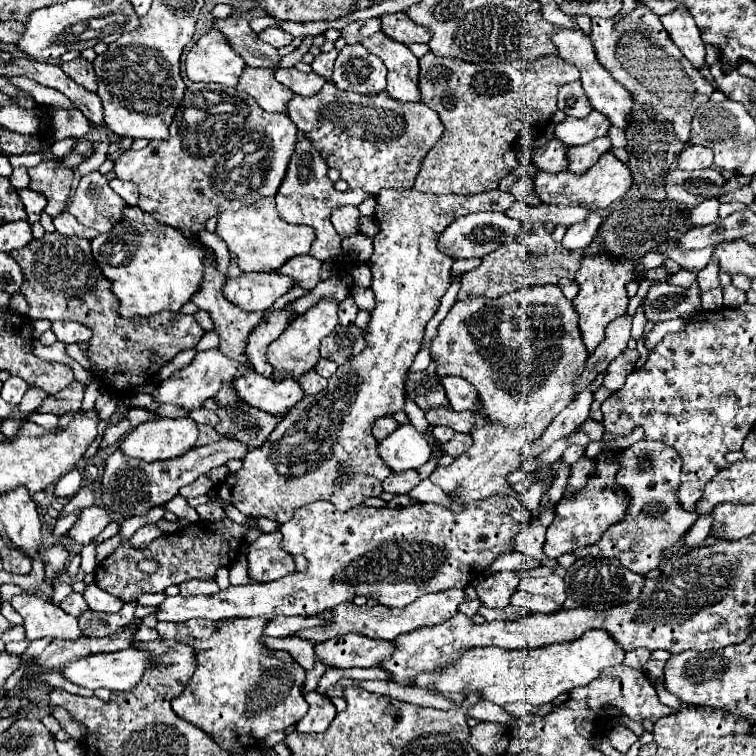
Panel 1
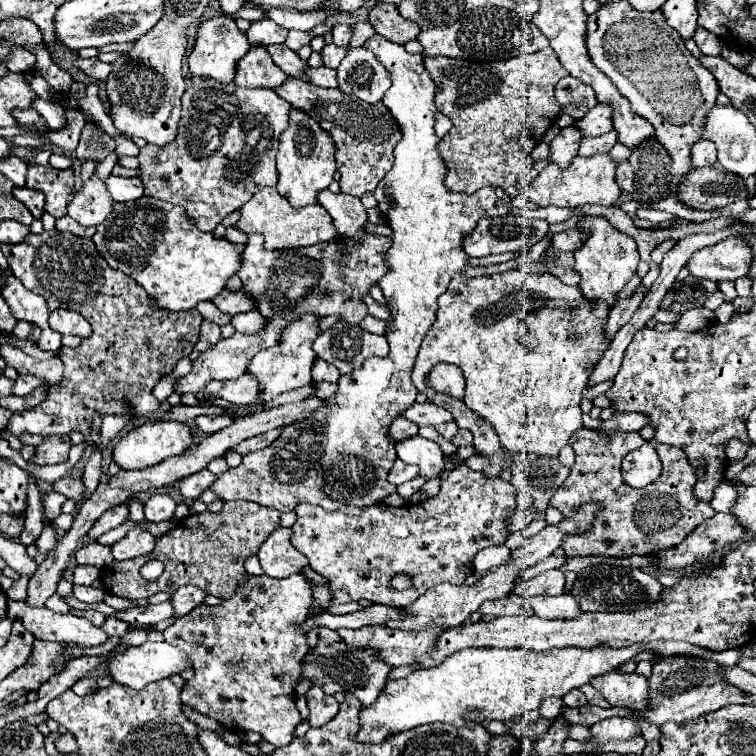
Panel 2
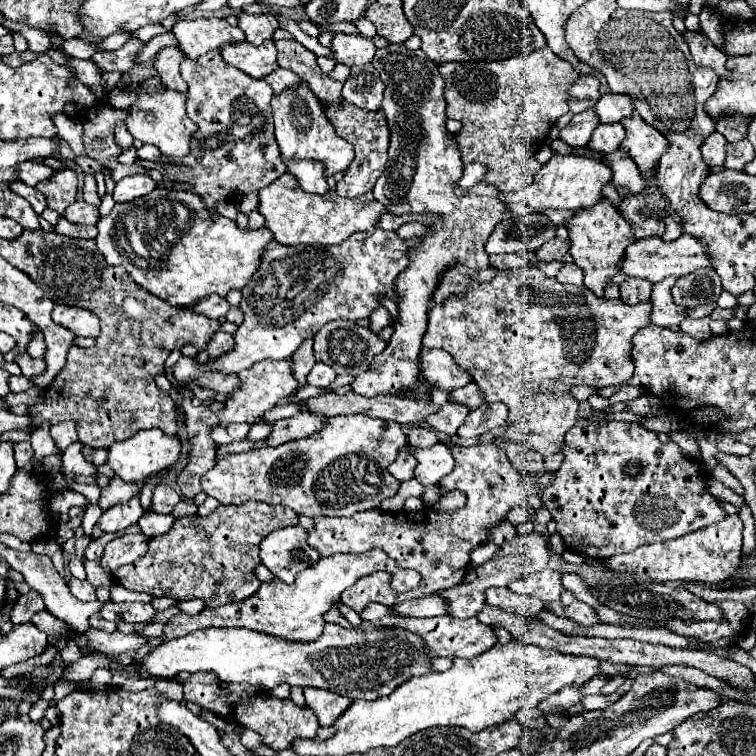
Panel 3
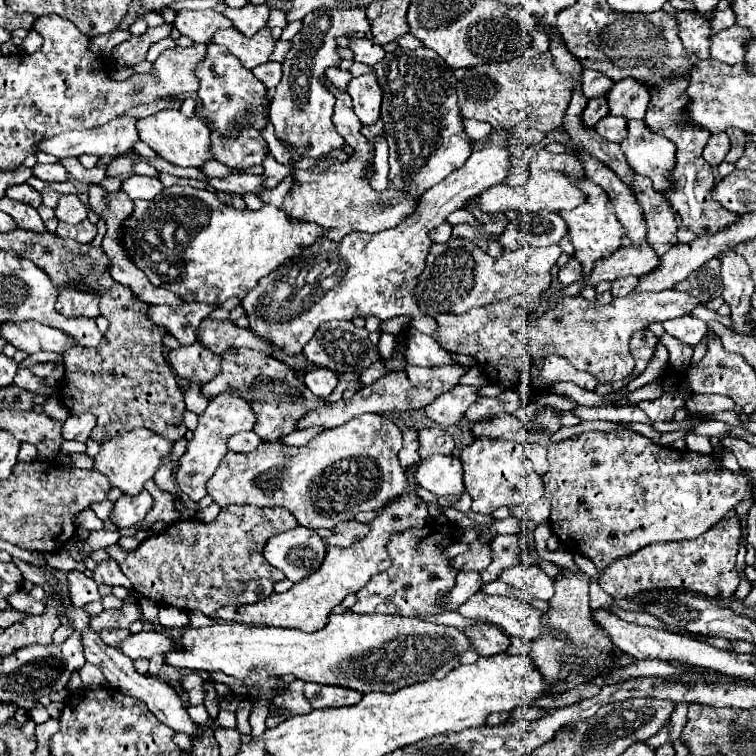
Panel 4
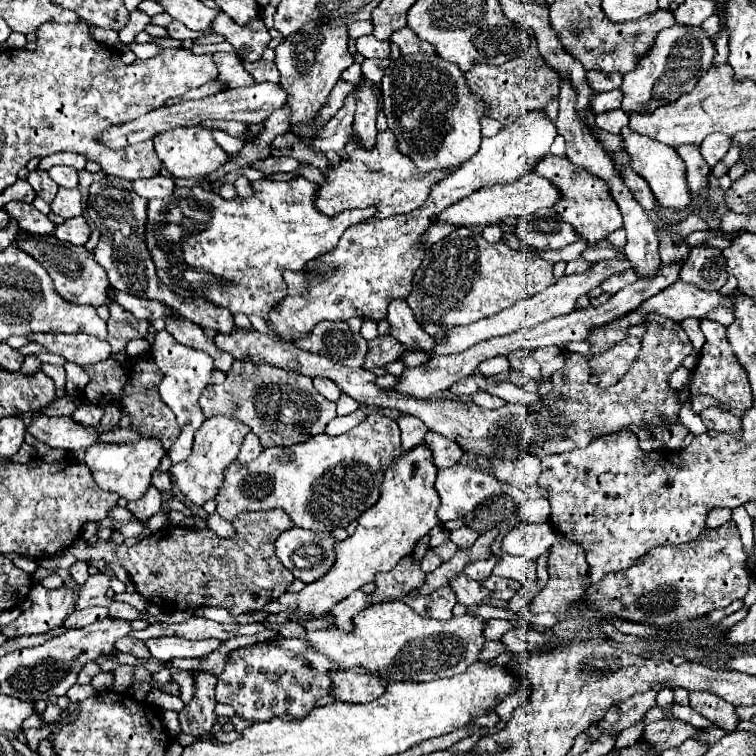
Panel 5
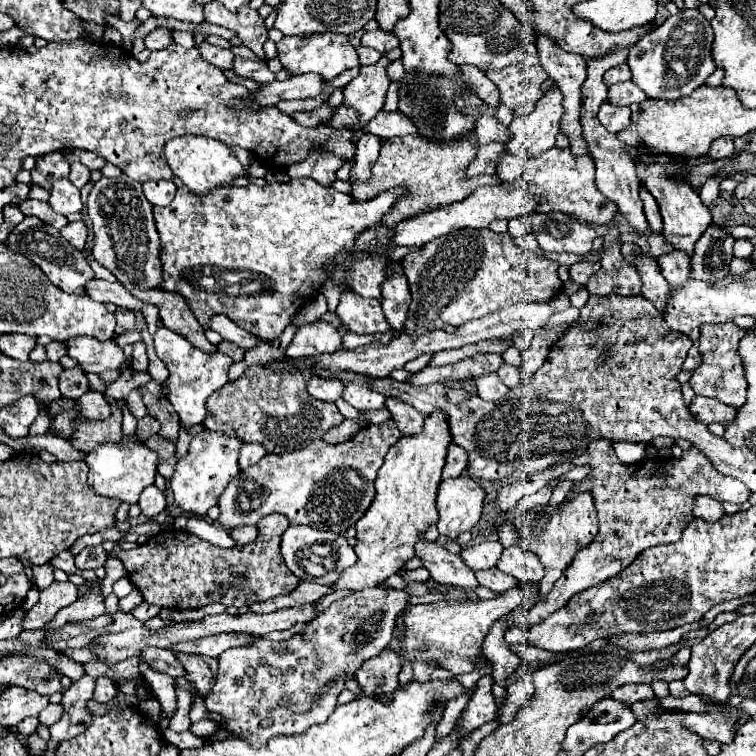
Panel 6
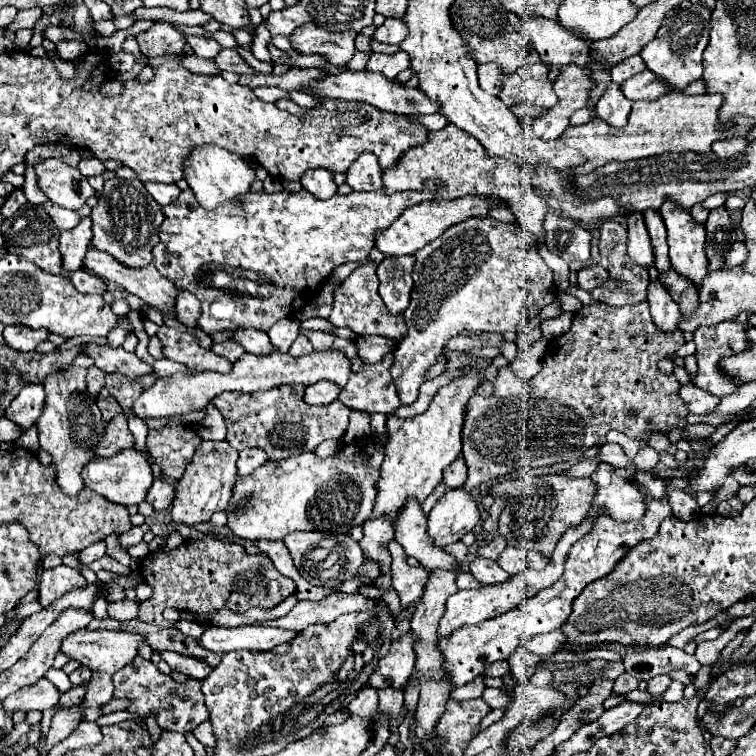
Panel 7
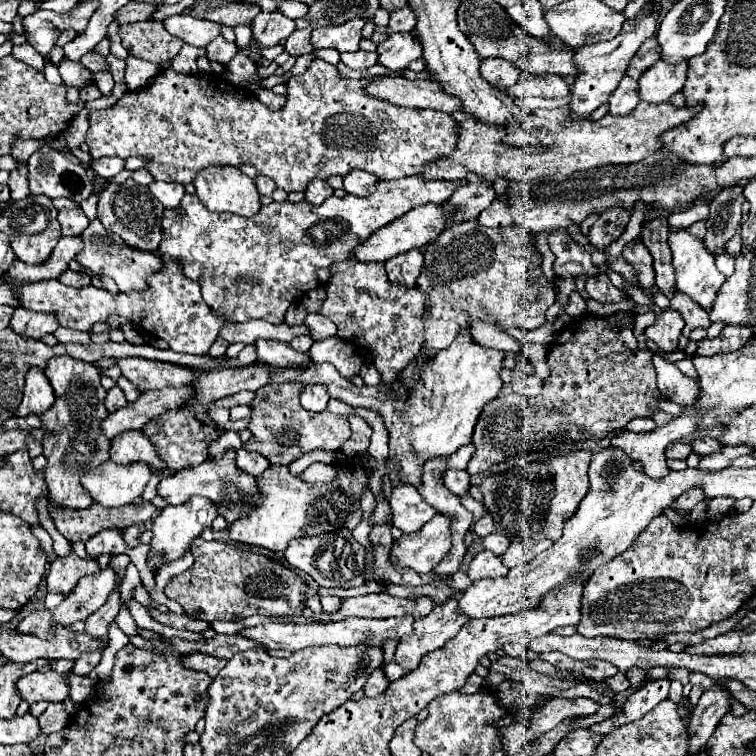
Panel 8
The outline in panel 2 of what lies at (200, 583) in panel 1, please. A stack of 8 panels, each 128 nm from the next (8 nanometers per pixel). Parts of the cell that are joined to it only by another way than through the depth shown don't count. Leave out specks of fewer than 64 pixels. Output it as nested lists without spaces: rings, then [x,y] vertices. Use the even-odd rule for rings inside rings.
[[[180,586],[174,594],[172,594],[172,604],[176,606],[176,620],[182,616],[182,614],[188,614],[196,604],[202,604],[204,598],[208,596],[208,592],[204,592],[202,588],[196,588],[196,586]]]

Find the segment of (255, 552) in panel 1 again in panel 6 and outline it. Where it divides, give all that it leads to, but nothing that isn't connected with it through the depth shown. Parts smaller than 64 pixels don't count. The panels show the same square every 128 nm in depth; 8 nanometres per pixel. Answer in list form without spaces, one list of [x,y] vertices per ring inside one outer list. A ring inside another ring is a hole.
[[[290,526],[282,534],[280,552],[282,552],[282,558],[284,558],[286,566],[288,566],[288,570],[294,576],[298,576],[300,580],[312,580],[312,582],[318,582],[318,584],[332,584],[332,582],[336,582],[336,578],[340,576],[340,570],[356,564],[354,548],[346,542],[344,536],[334,534],[334,532],[320,532],[320,530],[314,530],[310,526]],[[310,562],[312,564],[320,564],[322,574],[312,576],[310,574]]]

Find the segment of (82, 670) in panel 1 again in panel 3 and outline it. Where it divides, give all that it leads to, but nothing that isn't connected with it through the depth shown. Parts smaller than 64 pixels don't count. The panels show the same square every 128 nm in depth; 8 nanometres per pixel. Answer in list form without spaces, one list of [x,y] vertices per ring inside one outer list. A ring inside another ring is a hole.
[[[326,624],[322,636],[312,644],[298,644],[298,642],[284,642],[276,640],[266,634],[256,634],[244,628],[208,628],[198,630],[196,634],[188,634],[176,640],[164,640],[160,646],[152,648],[142,660],[134,662],[136,674],[140,678],[174,678],[180,672],[216,672],[224,682],[248,682],[254,686],[262,686],[264,690],[272,690],[278,684],[290,686],[312,686],[324,688],[340,696],[348,696],[352,700],[378,700],[388,696],[400,682],[406,682],[412,676],[420,676],[430,672],[430,658],[420,654],[420,640],[416,634],[404,634],[402,630],[376,630],[366,626],[366,630],[358,628],[342,628],[338,624]]]

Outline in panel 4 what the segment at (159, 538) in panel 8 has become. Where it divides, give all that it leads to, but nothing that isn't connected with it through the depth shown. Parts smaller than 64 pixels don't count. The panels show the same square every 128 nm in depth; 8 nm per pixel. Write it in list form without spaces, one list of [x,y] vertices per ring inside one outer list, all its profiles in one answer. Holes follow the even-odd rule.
[[[226,390],[208,402],[204,414],[198,416],[198,428],[194,430],[194,436],[188,442],[186,454],[180,458],[180,466],[176,472],[176,482],[190,500],[198,502],[208,494],[206,482],[220,464],[220,458],[224,458],[224,454],[228,452],[226,438],[230,438],[240,430],[252,430],[254,424],[256,424],[256,414],[252,406],[244,400],[244,396],[238,394],[238,390]]]

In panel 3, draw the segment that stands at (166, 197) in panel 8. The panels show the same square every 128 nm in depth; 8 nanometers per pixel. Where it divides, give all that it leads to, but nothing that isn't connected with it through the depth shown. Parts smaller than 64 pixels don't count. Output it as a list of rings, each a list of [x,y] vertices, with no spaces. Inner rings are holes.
[[[144,174],[126,176],[126,178],[122,178],[120,182],[116,182],[114,192],[112,192],[112,198],[114,198],[114,202],[128,202],[128,200],[146,196],[146,194],[152,192],[156,186],[158,186],[158,184],[156,184],[152,178],[144,176]]]

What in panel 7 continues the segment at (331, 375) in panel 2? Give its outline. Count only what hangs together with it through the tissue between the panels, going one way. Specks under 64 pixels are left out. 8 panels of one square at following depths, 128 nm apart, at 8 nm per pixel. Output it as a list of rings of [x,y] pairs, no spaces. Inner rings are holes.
[[[316,382],[312,386],[306,388],[306,394],[304,394],[304,400],[308,404],[316,404],[316,406],[324,406],[332,400],[336,400],[340,394],[340,388],[332,382]]]

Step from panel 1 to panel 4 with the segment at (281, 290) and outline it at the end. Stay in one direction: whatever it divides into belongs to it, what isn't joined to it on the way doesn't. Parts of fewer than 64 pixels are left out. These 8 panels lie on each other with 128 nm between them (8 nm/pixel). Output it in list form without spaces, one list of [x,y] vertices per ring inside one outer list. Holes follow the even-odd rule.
[[[190,302],[180,304],[176,308],[172,306],[152,306],[148,310],[148,318],[156,324],[164,326],[172,336],[178,338],[180,344],[192,344],[196,342],[196,326],[204,316],[208,316],[212,310],[216,310],[220,304],[204,304],[204,302]]]

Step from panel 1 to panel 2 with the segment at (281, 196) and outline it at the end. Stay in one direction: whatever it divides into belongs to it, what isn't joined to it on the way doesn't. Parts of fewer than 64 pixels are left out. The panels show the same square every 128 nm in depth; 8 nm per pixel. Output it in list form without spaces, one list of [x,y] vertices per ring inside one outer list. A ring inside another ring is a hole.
[[[290,110],[290,126],[280,136],[276,162],[280,174],[276,190],[290,202],[290,206],[296,208],[318,204],[316,194],[330,186],[336,172],[336,160],[332,158],[332,140],[328,138],[328,134],[324,134],[324,130],[320,130],[320,124],[308,118],[302,110]]]

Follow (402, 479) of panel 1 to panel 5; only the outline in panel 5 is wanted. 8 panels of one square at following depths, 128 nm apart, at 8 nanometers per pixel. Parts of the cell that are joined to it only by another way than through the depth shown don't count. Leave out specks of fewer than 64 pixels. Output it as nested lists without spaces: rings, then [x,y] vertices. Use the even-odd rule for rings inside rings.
[[[402,414],[402,418],[398,420],[398,426],[402,430],[402,450],[404,452],[420,446],[424,442],[424,434],[428,432],[428,428],[424,426],[424,422],[420,422],[420,418],[408,416],[408,414]]]

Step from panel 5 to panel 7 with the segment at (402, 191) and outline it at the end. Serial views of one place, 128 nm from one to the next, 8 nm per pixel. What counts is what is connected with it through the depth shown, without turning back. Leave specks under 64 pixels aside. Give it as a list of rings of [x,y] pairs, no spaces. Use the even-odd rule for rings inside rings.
[[[446,124],[438,132],[430,132],[428,140],[420,146],[408,148],[392,168],[382,170],[382,188],[384,192],[398,192],[398,190],[412,190],[422,188],[424,180],[436,180],[438,194],[436,202],[454,200],[466,194],[472,196],[498,196],[512,204],[512,214],[515,221],[520,222],[522,228],[532,232],[538,240],[544,242],[544,216],[548,214],[548,206],[543,199],[537,197],[531,186],[531,174],[535,171],[532,166],[526,166],[526,180],[520,178],[520,168],[504,158],[490,158],[486,150],[480,146],[476,138],[468,132],[458,130],[452,124]]]

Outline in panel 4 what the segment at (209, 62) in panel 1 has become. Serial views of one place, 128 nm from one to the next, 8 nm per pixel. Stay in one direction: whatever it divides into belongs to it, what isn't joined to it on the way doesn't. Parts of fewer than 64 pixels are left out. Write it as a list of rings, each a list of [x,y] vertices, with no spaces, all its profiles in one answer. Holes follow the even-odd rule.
[[[182,10],[176,16],[174,26],[182,36],[188,36],[196,44],[212,42],[212,36],[220,28],[230,28],[232,22],[216,10]]]

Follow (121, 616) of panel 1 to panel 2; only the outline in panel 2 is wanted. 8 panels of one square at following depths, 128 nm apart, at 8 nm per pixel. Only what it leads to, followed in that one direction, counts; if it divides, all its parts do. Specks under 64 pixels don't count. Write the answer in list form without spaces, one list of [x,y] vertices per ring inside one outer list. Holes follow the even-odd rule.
[[[106,616],[106,622],[100,626],[108,636],[122,636],[126,634],[126,630],[130,628],[128,622],[122,622],[120,618],[116,616]]]

